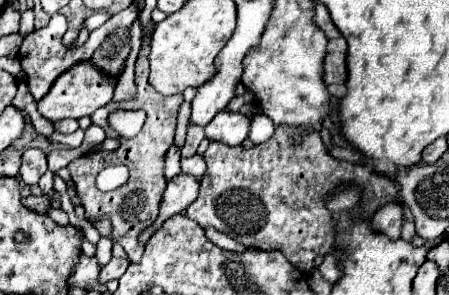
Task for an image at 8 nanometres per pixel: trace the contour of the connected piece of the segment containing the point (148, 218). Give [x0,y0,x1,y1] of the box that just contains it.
[68,22,184,262]

